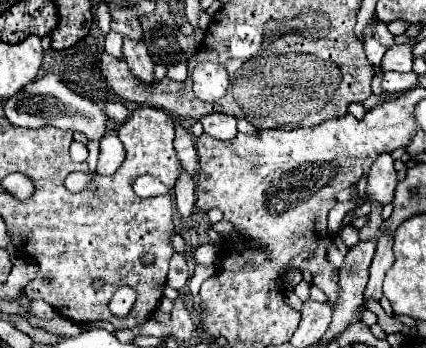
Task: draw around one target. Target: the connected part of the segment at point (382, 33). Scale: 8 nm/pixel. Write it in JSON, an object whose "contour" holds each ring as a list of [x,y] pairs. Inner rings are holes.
{"contour":[[[379,22],[377,28],[373,28],[373,34],[377,36],[379,44],[383,44],[385,48],[391,48],[395,44],[395,36],[387,30],[387,24],[383,24],[383,22]]]}

